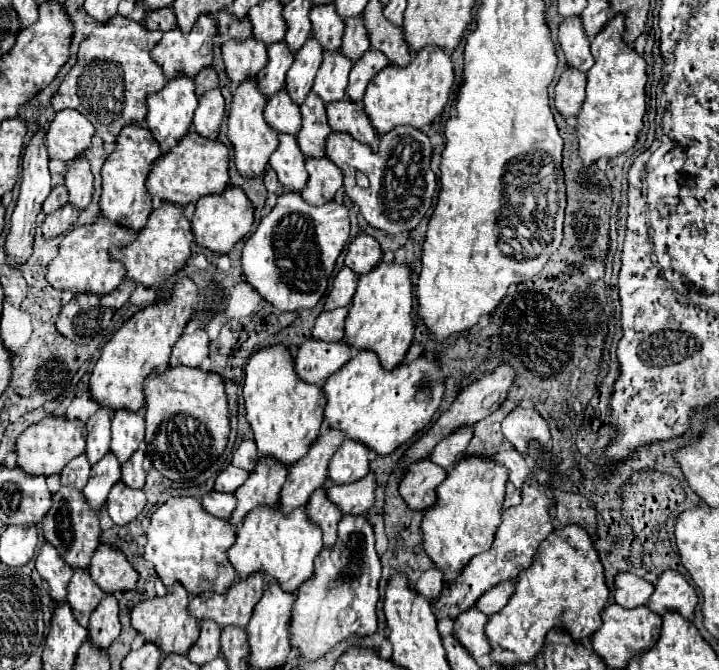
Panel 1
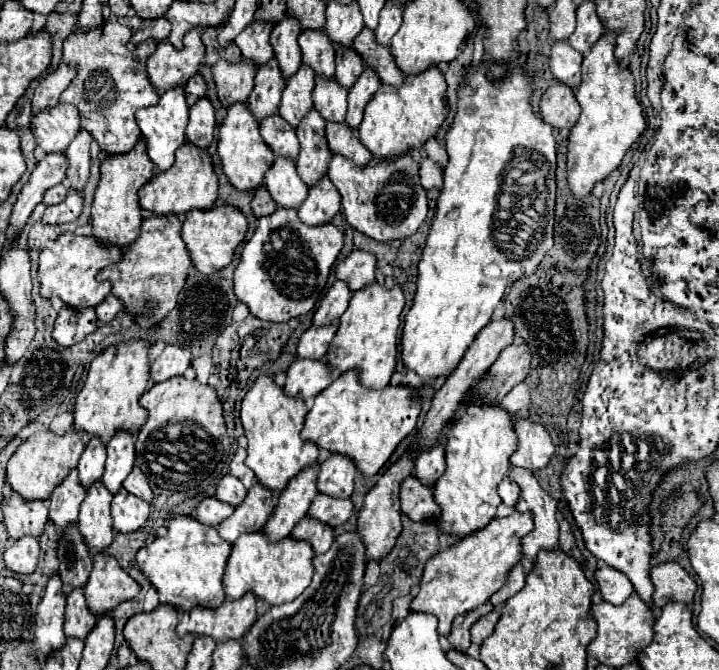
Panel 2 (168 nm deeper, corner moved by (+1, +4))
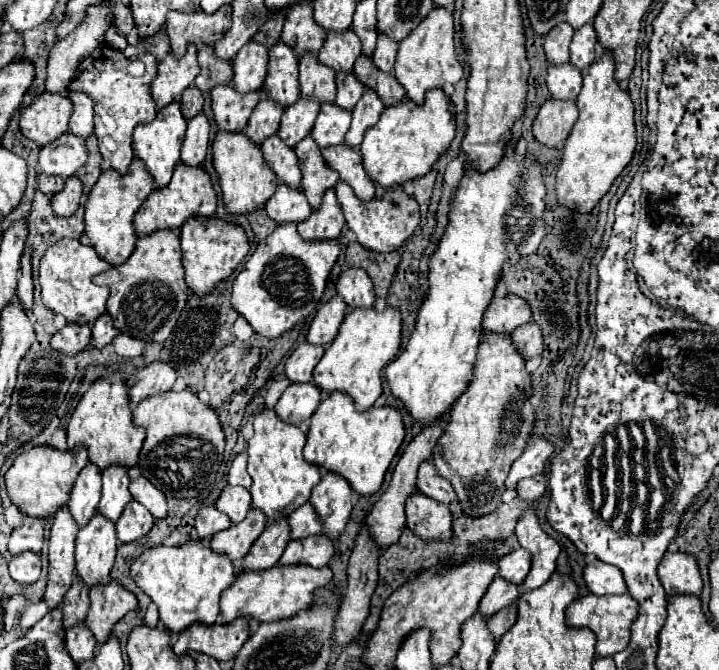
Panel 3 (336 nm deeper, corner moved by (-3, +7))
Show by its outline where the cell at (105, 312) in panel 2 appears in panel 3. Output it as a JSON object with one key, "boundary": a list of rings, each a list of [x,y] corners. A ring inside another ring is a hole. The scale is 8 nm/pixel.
{"boundary":[[[102,314],[94,324],[92,324],[92,346],[94,348],[104,348],[106,344],[110,344],[116,338],[116,328],[112,326],[112,318],[110,314]]]}

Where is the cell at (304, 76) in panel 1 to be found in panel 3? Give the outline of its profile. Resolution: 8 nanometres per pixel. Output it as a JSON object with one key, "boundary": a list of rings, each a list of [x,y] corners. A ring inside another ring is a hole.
{"boundary":[[[298,100],[290,108],[284,110],[278,138],[282,138],[290,148],[294,148],[302,138],[306,138],[314,126],[318,116],[318,102],[312,100]]]}

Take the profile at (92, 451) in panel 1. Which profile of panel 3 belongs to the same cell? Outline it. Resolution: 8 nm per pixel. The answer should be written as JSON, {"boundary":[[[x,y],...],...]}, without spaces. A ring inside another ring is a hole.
{"boundary":[[[88,464],[80,472],[72,488],[72,496],[68,500],[68,510],[74,516],[78,528],[86,526],[86,522],[90,522],[90,518],[96,514],[100,502],[100,486],[102,486],[100,470],[94,464]]]}

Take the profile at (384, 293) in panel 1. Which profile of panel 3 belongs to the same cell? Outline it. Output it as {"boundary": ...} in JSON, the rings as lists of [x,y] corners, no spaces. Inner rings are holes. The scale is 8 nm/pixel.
{"boundary":[[[374,308],[350,310],[338,336],[326,348],[322,360],[314,368],[314,386],[318,386],[326,396],[344,392],[352,396],[358,412],[368,410],[382,394],[382,370],[398,354],[400,330],[400,312],[394,308],[386,308],[382,312],[376,312]]]}

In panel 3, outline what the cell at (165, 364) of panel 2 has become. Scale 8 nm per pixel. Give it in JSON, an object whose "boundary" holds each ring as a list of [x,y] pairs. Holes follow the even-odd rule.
{"boundary":[[[152,362],[138,374],[134,374],[128,394],[132,406],[142,402],[144,398],[150,398],[154,394],[168,392],[176,382],[176,370],[166,362]]]}

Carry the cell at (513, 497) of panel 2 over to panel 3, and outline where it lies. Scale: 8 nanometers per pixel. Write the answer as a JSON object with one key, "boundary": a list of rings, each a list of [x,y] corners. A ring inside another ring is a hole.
{"boundary":[[[544,474],[540,476],[532,476],[532,478],[526,478],[518,484],[518,496],[522,500],[528,500],[528,502],[534,502],[538,500],[548,488],[548,478]]]}

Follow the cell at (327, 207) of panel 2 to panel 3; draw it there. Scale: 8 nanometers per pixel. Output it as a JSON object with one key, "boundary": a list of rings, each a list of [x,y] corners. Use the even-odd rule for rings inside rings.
{"boundary":[[[328,190],[324,194],[320,210],[316,210],[306,222],[298,224],[298,234],[306,242],[336,240],[342,232],[342,226],[344,226],[344,216],[336,202],[336,194],[334,190]]]}

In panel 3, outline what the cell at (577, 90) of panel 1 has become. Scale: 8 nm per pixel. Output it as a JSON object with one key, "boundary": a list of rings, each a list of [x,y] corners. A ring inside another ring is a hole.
{"boundary":[[[550,98],[540,108],[534,120],[534,128],[532,128],[534,138],[536,142],[548,148],[556,148],[568,138],[576,120],[578,120],[578,110],[574,102]]]}

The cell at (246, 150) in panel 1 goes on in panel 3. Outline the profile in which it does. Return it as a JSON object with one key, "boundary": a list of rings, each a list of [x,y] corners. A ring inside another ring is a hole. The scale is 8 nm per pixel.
{"boundary":[[[218,132],[212,144],[212,154],[214,154],[214,170],[220,180],[222,198],[228,214],[238,216],[238,214],[250,214],[254,210],[262,210],[268,198],[278,188],[278,180],[274,178],[274,174],[270,174],[272,170],[268,170],[262,158],[262,150],[254,146],[242,132],[238,134]]]}

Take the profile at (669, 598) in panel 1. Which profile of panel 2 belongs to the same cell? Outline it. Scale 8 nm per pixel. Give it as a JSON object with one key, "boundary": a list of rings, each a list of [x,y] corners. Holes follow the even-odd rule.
{"boundary":[[[678,563],[656,565],[650,571],[650,579],[654,585],[652,603],[656,607],[664,607],[670,601],[692,605],[696,593],[696,581]]]}

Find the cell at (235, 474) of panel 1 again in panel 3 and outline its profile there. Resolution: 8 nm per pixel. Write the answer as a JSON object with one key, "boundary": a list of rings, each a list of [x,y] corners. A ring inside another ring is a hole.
{"boundary":[[[226,486],[216,500],[216,508],[224,512],[232,524],[238,524],[250,510],[250,492],[242,486]]]}

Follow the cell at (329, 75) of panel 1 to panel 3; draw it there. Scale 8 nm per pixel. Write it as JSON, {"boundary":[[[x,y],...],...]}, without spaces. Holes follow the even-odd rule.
{"boundary":[[[322,104],[312,130],[312,138],[318,144],[318,148],[324,150],[342,144],[348,128],[350,128],[348,110],[340,110],[336,104]]]}

